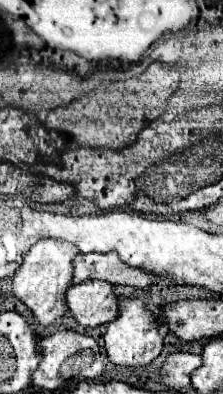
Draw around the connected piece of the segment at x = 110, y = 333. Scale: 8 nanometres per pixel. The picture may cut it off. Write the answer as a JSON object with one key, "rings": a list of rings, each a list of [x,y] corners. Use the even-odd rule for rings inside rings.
{"rings":[[[128,298],[120,304],[120,314],[106,326],[104,334],[106,354],[114,366],[146,366],[162,352],[162,336],[160,324],[156,316],[146,308],[142,300]]]}

